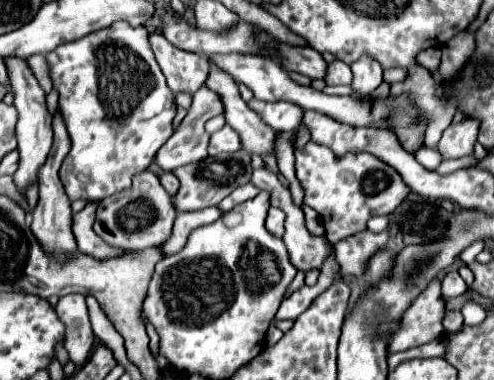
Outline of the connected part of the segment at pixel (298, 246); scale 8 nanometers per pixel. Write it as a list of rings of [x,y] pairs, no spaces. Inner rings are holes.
[[[255,169],[253,175],[251,175],[251,183],[259,189],[265,189],[265,191],[271,191],[271,205],[278,207],[281,211],[285,211],[285,235],[283,235],[283,243],[289,251],[289,261],[291,265],[297,269],[297,271],[309,271],[309,269],[319,269],[323,259],[329,255],[329,243],[323,239],[323,237],[317,237],[313,233],[309,233],[309,229],[305,227],[305,215],[301,211],[301,207],[297,207],[291,199],[291,193],[289,189],[285,189],[279,179],[269,173],[267,169]]]

